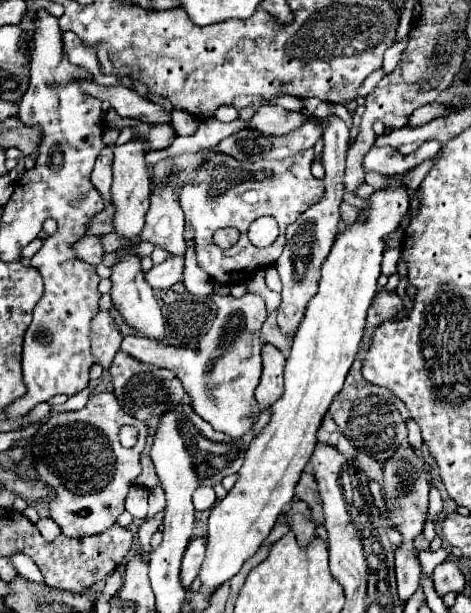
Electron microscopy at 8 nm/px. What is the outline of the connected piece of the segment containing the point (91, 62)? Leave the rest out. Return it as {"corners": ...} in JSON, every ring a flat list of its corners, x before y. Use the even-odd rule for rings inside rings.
{"corners":[[72,31,62,33,62,43,64,43,64,55,68,57,70,63,74,63,78,67,84,67,86,71,90,71,90,75,96,79,96,83,114,85,114,77,104,77,102,75,98,59,96,59,96,51,84,47,80,43,80,39,78,39,76,33,72,33]]}

